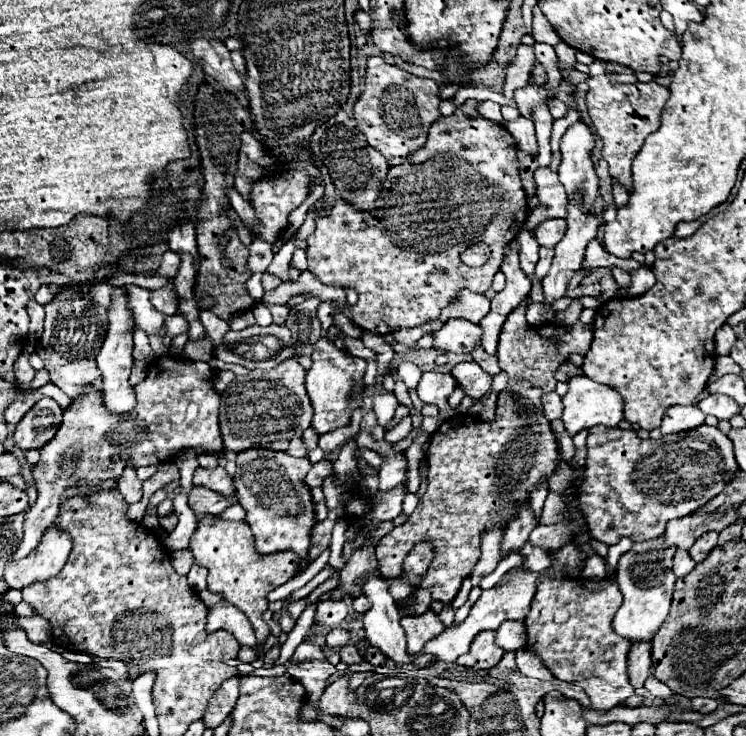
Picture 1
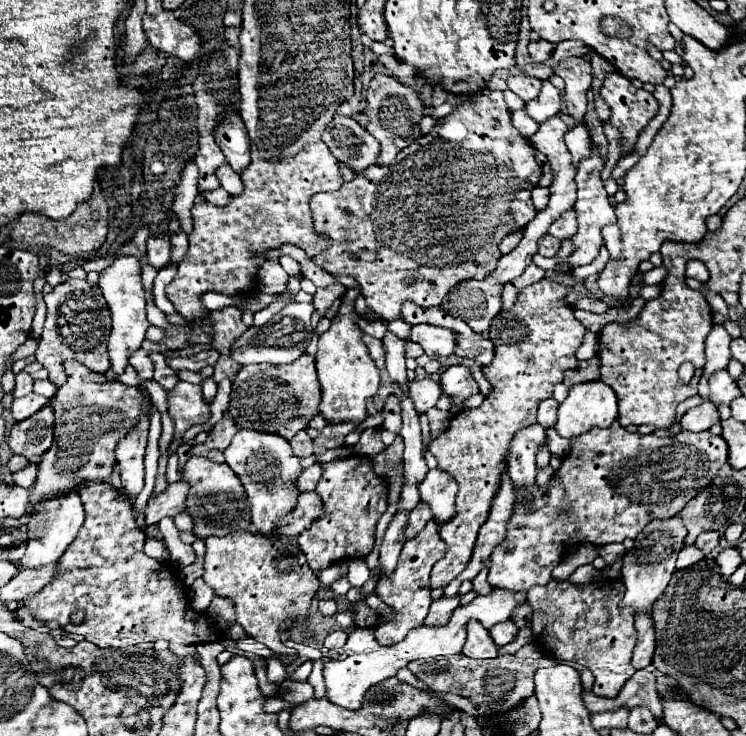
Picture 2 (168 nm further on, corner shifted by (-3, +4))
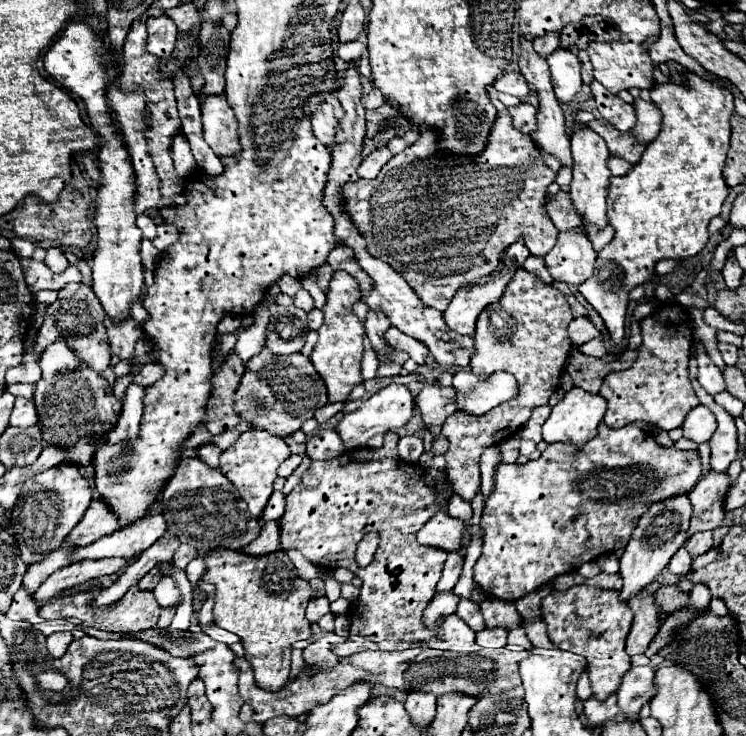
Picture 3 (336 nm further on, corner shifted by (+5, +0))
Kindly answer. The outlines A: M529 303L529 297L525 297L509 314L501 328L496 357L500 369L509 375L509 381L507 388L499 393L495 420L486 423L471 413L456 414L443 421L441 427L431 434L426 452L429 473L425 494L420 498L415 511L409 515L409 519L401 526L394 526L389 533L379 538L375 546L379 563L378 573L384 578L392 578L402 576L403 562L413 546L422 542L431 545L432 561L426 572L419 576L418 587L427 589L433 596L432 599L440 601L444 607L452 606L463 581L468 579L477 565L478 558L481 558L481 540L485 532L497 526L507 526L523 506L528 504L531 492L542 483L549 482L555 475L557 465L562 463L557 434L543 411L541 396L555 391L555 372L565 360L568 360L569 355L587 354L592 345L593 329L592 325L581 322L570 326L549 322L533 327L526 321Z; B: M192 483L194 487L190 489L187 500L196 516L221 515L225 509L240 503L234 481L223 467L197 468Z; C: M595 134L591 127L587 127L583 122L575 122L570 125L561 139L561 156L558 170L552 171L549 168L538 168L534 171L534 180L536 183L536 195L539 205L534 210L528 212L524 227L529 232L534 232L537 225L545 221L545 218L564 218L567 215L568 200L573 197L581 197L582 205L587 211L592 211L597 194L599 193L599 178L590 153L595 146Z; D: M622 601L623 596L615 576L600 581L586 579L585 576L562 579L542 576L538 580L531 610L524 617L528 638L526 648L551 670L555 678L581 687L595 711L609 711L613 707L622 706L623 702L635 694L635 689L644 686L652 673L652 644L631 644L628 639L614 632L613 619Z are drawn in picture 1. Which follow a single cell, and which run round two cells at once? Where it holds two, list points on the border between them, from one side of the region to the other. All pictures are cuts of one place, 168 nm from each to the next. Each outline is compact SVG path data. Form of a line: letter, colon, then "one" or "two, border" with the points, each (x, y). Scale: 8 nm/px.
A: one
B: two, border (194, 486), (205, 486), (223, 495), (235, 494)
C: two, border (556, 172), (562, 186), (568, 199)
D: two, border (632, 644), (626, 655), (626, 668), (629, 684), (634, 690)

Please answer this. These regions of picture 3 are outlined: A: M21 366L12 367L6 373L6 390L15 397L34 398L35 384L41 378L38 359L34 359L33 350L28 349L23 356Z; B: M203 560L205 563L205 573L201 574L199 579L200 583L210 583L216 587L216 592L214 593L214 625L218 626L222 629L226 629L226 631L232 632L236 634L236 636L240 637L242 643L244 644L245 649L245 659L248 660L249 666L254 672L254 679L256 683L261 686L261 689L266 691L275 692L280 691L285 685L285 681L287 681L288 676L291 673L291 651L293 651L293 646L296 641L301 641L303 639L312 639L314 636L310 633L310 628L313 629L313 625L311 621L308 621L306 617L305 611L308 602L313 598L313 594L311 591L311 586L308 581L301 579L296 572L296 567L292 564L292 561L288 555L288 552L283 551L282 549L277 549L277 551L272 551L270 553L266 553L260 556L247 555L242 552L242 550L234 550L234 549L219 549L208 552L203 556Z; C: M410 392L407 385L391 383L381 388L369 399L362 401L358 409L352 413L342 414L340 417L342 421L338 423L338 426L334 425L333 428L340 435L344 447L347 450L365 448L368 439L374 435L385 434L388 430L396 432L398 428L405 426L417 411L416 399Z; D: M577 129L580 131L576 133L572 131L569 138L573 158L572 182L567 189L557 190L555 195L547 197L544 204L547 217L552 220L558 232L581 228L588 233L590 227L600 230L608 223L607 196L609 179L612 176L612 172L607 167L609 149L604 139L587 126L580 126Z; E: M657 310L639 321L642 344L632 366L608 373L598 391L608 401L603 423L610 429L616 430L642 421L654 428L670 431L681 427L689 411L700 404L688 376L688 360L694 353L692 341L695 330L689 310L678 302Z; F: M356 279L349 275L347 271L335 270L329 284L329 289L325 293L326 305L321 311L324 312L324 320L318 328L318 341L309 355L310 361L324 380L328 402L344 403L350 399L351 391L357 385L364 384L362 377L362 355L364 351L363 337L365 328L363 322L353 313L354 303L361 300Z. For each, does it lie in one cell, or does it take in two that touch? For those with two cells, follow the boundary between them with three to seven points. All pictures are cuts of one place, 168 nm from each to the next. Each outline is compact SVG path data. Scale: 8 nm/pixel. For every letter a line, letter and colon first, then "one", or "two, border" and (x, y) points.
A: two, border (35, 383), (16, 382), (6, 387)
B: one
C: one
D: two, border (567, 189), (566, 192), (582, 222), (581, 227)
E: one
F: one

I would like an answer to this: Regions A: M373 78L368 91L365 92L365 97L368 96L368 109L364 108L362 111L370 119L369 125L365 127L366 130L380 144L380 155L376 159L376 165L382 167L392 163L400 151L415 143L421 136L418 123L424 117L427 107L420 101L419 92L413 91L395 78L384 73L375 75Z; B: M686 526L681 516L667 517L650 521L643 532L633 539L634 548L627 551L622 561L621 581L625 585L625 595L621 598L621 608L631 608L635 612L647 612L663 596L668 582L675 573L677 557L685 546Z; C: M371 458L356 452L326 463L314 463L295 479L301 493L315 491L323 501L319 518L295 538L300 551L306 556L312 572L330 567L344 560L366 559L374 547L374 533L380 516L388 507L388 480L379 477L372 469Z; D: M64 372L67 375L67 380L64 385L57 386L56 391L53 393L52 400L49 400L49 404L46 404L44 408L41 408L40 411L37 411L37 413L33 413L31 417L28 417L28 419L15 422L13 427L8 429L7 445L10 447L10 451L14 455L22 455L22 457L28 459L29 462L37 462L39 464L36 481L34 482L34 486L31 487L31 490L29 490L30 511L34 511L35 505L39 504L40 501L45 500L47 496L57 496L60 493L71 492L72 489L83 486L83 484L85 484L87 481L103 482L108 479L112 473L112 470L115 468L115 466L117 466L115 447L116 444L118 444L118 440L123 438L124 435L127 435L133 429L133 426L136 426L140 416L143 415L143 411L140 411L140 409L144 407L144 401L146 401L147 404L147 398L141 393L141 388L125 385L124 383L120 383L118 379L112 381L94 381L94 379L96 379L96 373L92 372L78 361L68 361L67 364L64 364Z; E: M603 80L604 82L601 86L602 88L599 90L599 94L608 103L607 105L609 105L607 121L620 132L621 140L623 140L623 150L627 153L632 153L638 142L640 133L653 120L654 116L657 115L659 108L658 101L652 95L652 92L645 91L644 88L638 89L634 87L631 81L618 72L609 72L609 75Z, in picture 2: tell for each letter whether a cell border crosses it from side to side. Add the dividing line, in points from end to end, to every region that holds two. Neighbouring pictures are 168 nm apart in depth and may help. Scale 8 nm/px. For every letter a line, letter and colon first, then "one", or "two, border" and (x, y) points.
A: one
B: one
C: two, border (321, 465), (322, 473), (315, 485), (315, 490)
D: two, border (49, 403), (54, 417), (53, 439), (50, 447), (38, 462)
E: one

